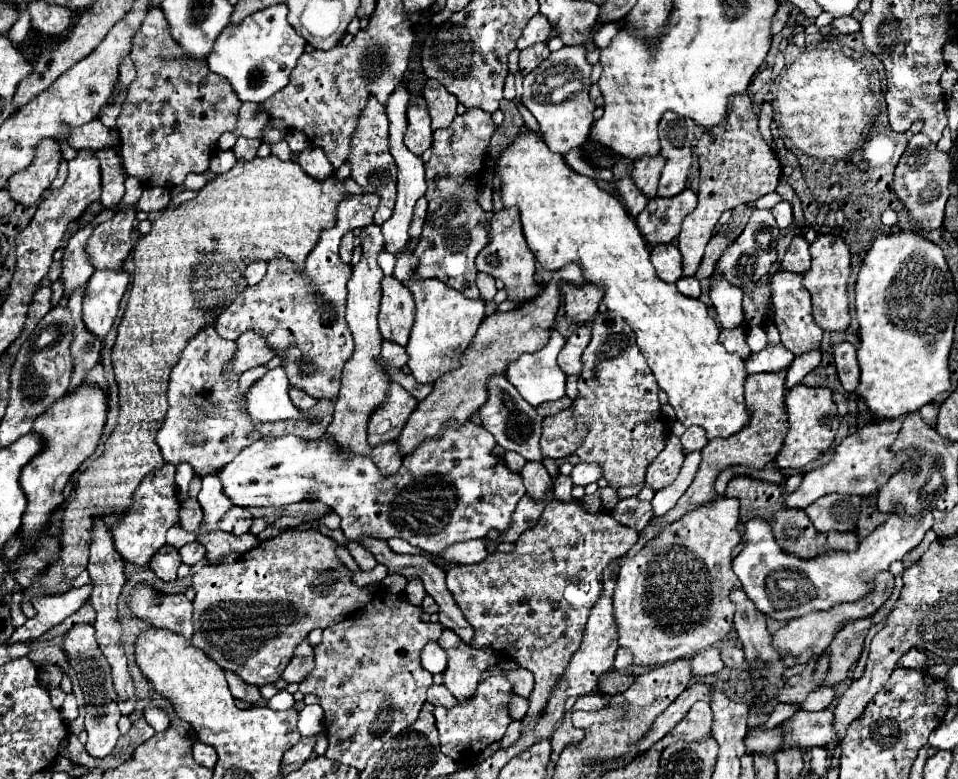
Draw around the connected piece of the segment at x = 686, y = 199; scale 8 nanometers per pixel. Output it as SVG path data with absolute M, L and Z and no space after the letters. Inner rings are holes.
M684 189L674 197L654 197L648 207L636 217L638 229L642 231L648 245L660 245L672 241L680 233L682 219L696 209L696 193Z

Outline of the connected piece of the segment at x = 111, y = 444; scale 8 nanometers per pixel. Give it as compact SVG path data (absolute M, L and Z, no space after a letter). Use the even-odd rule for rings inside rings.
M256 157L252 161L238 161L228 173L212 177L194 199L184 201L178 207L168 207L152 221L152 231L142 235L132 251L134 261L134 277L132 289L128 297L128 307L124 317L118 325L116 345L112 349L112 367L118 383L118 397L120 397L120 415L118 425L110 433L106 441L104 453L90 463L86 471L78 477L76 497L68 503L66 513L62 517L62 557L48 567L44 575L36 579L36 583L24 591L22 611L26 617L34 615L34 607L30 597L38 593L64 593L72 587L76 575L80 575L88 565L88 543L90 543L90 529L92 519L102 517L106 513L122 513L132 505L132 493L138 487L140 479L158 467L164 465L164 457L160 447L156 445L156 431L164 421L164 411L168 409L166 403L166 389L168 389L168 375L172 367L178 363L182 349L194 337L194 329L188 329L188 321L196 321L196 291L192 291L192 283L196 283L196 263L200 259L208 259L208 255L224 255L224 259L232 259L236 265L246 267L252 261L270 261L274 257L288 257L296 263L296 267L304 267L306 255L316 245L316 239L322 229L336 225L336 207L340 199L344 199L344 187L336 179L316 181L302 171L302 167L294 161L280 161L278 157Z

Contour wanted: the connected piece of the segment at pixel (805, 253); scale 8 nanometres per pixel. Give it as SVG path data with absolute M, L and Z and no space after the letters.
M796 235L792 239L780 265L784 271L792 271L798 275L804 275L808 271L808 267L810 267L810 243L806 241L804 235Z

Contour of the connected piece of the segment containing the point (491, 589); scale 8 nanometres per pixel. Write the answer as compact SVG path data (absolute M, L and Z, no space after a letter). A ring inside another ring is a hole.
M552 499L542 511L540 523L524 531L514 543L510 553L492 553L480 563L472 565L454 565L446 573L448 591L454 595L460 611L476 631L476 643L472 647L492 647L504 657L516 661L520 667L526 667L534 675L534 689L528 697L528 713L522 719L520 733L530 731L540 721L548 697L564 675L574 651L582 645L584 629L588 615L602 593L602 571L604 567L626 555L630 547L638 541L638 531L624 527L612 519L610 513L588 513L580 507L578 501L560 503ZM460 577L468 577L460 587Z

